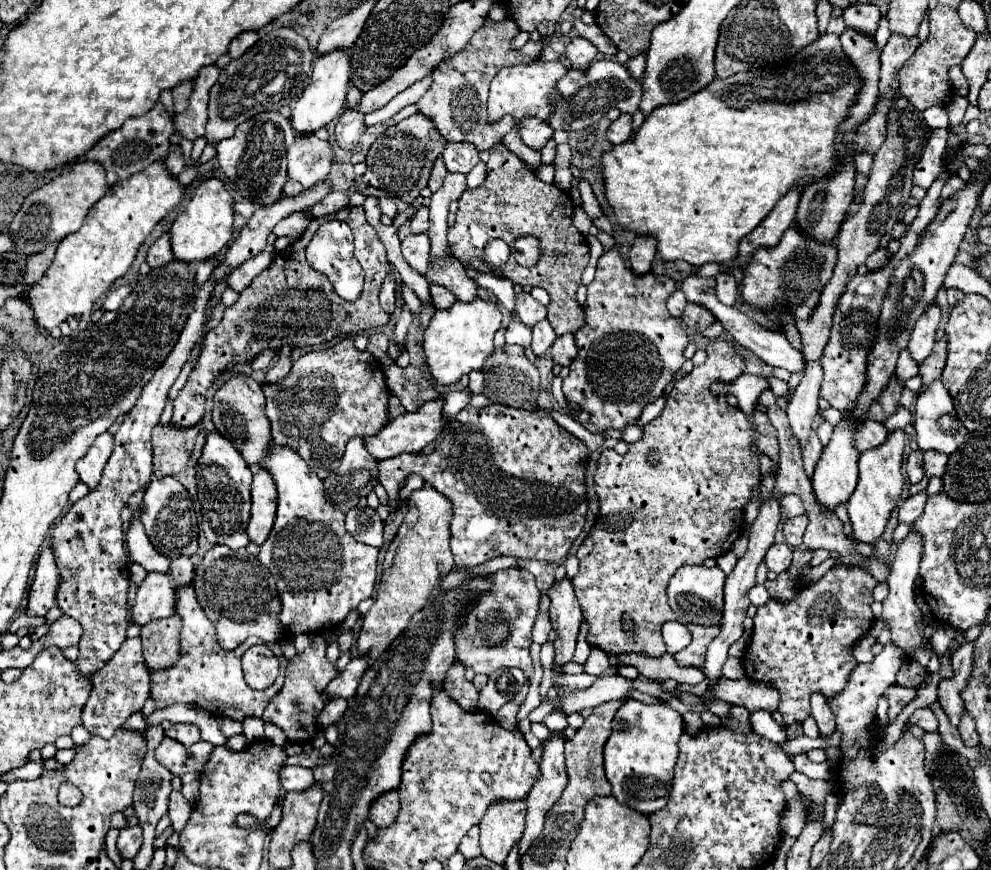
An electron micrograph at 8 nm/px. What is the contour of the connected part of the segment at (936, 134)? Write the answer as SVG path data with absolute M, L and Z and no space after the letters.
M948 128L930 130L930 138L924 148L924 154L914 168L914 186L928 190L934 184L934 180L938 180L938 176L946 170L946 162L944 162L946 138L948 138Z

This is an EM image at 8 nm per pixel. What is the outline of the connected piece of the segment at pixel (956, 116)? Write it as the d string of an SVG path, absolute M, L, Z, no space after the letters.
M954 96L954 98L950 100L950 104L946 106L946 108L948 108L948 116L950 116L950 130L962 122L968 104L970 104L970 102L968 102L968 96Z

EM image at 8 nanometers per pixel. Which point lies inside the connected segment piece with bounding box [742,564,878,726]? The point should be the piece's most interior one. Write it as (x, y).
(803, 646)

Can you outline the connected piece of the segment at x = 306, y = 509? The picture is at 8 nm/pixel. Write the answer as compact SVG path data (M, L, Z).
M270 444L266 448L266 456L262 466L274 478L278 490L278 512L274 528L268 540L260 546L258 560L272 572L278 588L278 596L282 600L282 612L278 614L278 622L288 636L298 636L302 632L316 634L328 632L344 622L344 618L358 608L358 604L372 596L376 584L376 564L378 564L378 548L370 548L362 542L356 542L344 528L344 514L334 510L324 500L322 480L316 472L310 472L308 464L294 452L294 448Z

